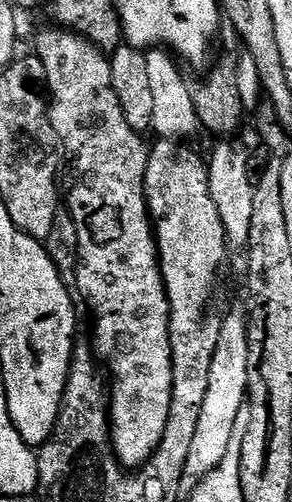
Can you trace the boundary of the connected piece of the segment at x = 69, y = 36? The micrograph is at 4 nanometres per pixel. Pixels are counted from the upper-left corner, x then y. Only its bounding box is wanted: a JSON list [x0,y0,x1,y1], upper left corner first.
[36,29,174,469]

